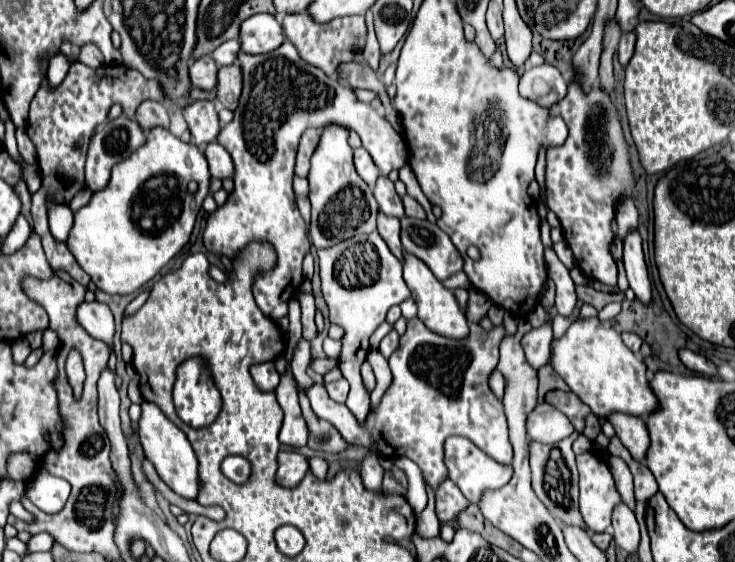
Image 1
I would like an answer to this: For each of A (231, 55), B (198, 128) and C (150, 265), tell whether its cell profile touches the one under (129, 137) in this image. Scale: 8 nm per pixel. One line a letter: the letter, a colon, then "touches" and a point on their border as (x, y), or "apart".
A: apart
B: apart
C: touches (120, 161)

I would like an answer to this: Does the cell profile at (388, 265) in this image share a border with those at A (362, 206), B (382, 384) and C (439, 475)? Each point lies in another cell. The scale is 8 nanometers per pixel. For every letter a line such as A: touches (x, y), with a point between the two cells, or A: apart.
A: touches (347, 239)
B: touches (370, 399)
C: touches (364, 419)

